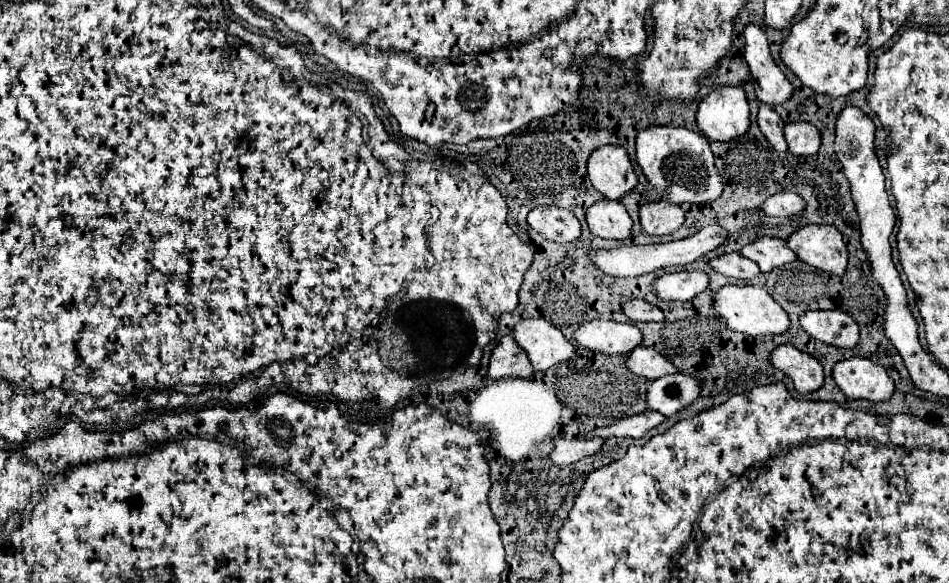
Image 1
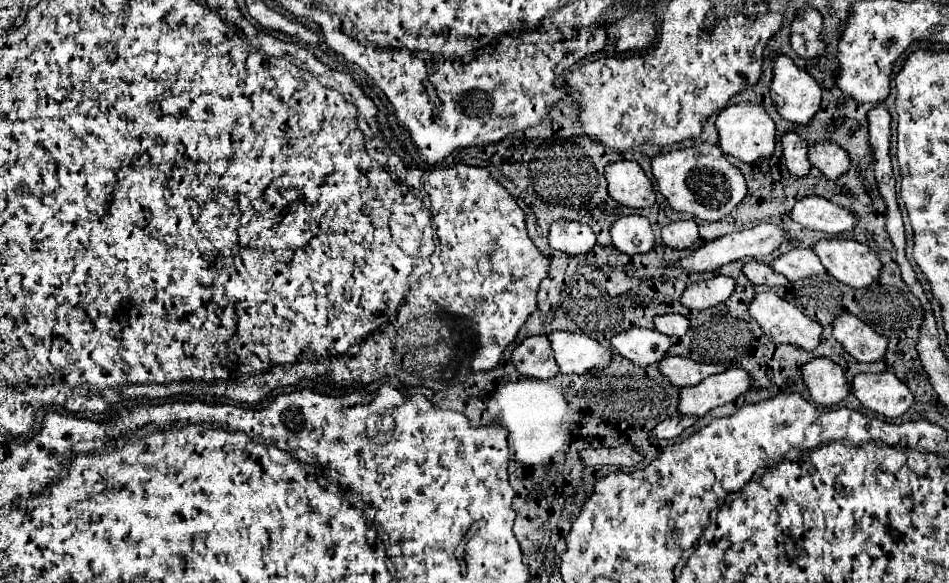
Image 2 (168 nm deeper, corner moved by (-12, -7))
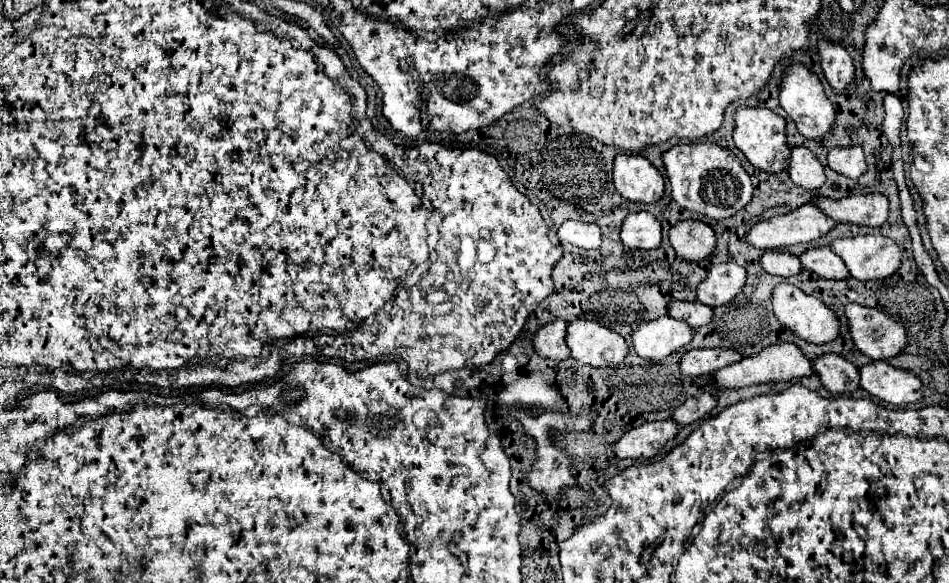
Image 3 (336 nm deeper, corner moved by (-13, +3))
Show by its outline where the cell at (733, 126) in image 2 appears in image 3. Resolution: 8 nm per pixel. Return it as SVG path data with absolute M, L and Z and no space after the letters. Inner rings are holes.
M740 106L734 112L734 144L736 148L748 158L748 162L754 168L760 168L764 172L782 172L788 168L788 160L790 160L790 148L786 144L786 136L784 136L784 118L774 114L772 110L764 108L764 106Z

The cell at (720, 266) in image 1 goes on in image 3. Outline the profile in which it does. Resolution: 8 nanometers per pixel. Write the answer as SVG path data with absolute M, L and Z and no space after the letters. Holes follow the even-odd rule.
M766 250L760 258L760 264L762 268L768 272L768 274L776 274L776 276L782 276L782 278L788 278L788 276L794 276L802 270L800 262L798 262L798 256L790 254L790 252L774 252L774 250Z

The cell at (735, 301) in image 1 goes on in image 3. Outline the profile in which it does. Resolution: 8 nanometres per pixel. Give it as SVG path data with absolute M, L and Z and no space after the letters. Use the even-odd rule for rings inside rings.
M782 282L772 290L772 306L774 306L774 314L780 320L780 324L784 324L788 330L792 330L802 340L808 340L814 344L826 344L826 342L832 342L840 332L840 324L834 312L826 308L818 298L804 294L800 288L792 284Z

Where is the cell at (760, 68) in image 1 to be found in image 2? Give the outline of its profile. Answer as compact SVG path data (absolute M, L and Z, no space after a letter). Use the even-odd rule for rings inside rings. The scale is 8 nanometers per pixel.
M779 54L773 58L771 98L781 118L807 126L821 106L821 88L815 78L797 68L789 56Z

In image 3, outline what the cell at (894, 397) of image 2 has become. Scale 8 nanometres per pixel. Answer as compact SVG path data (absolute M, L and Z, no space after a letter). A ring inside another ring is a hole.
M870 362L862 366L860 388L892 406L916 404L922 398L922 382L918 376L894 368L888 362Z

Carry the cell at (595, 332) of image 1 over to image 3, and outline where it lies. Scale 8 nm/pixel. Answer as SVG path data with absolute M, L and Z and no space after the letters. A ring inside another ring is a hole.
M670 316L642 322L632 332L636 354L640 358L650 358L650 360L662 360L668 354L686 346L690 340L692 340L692 328L686 322Z

